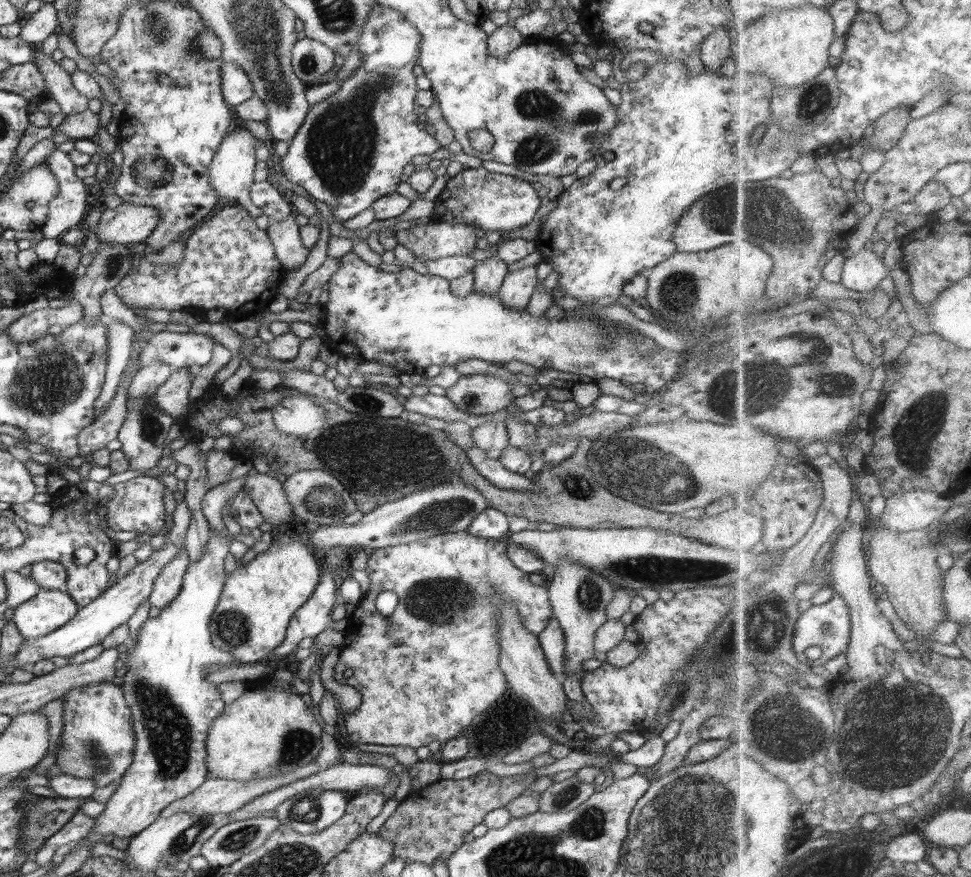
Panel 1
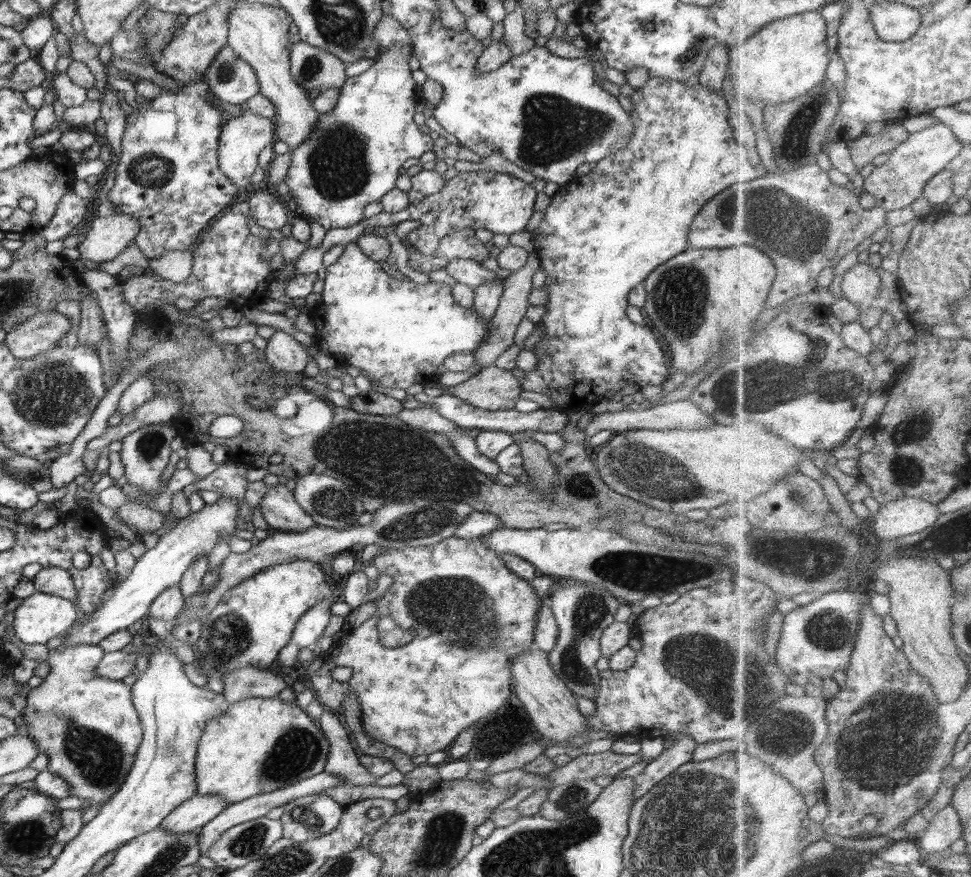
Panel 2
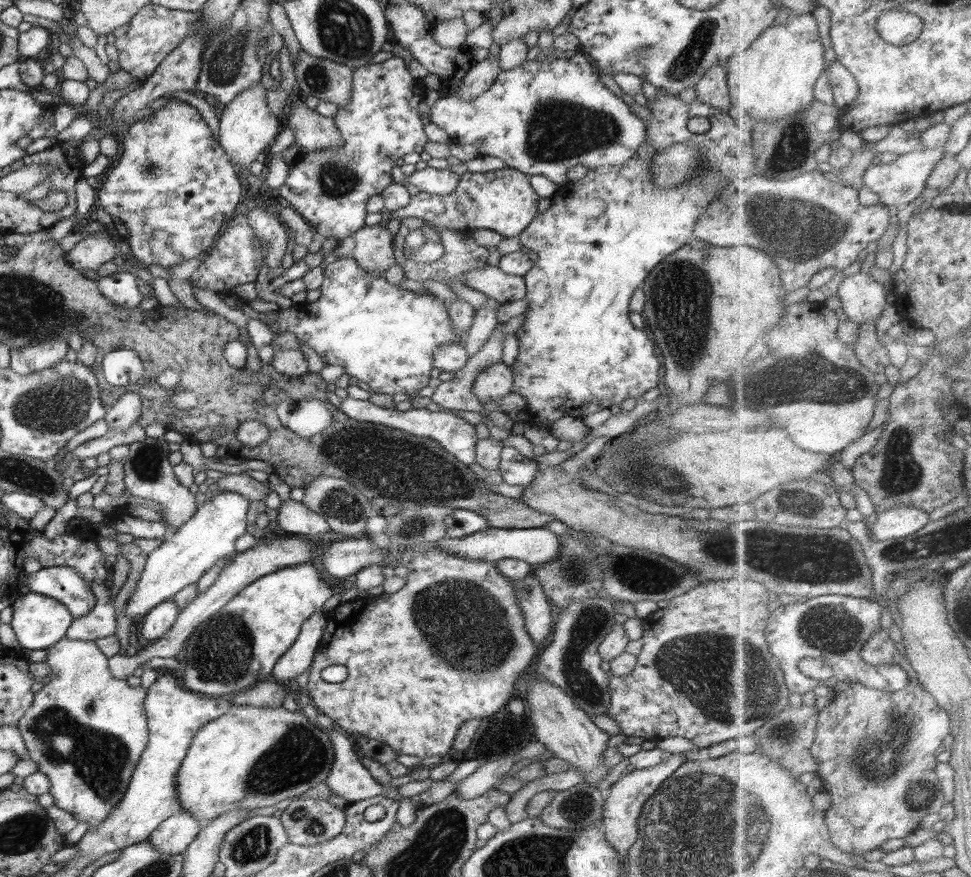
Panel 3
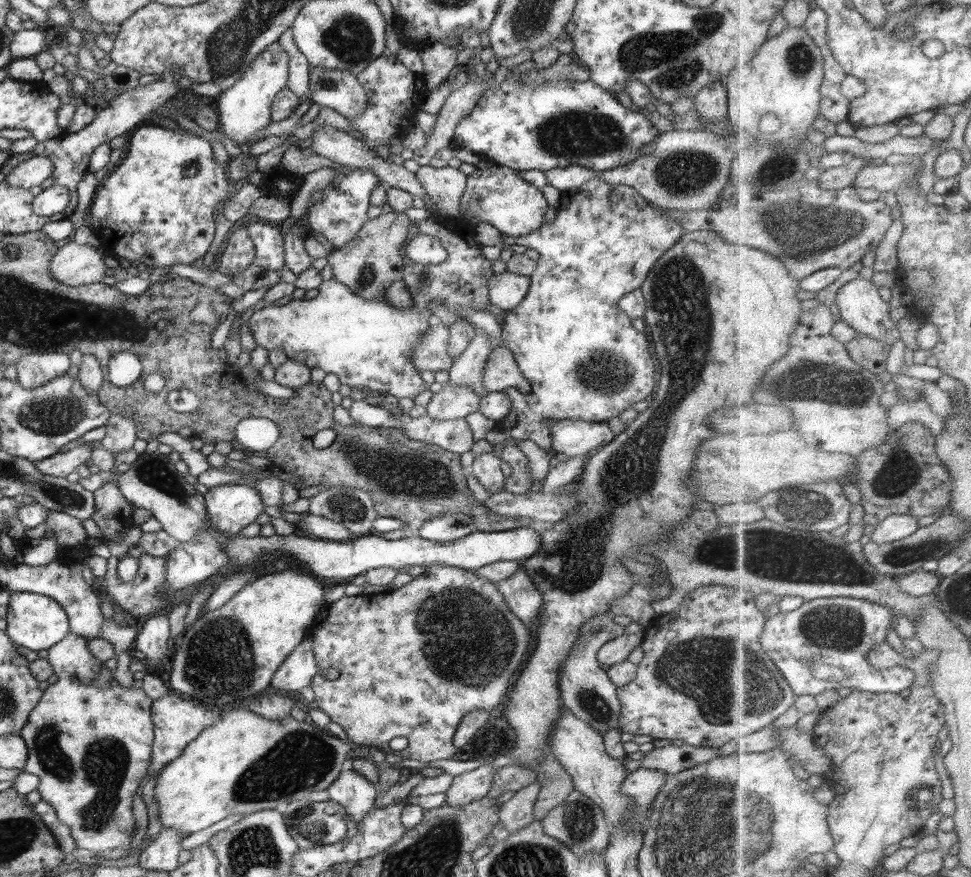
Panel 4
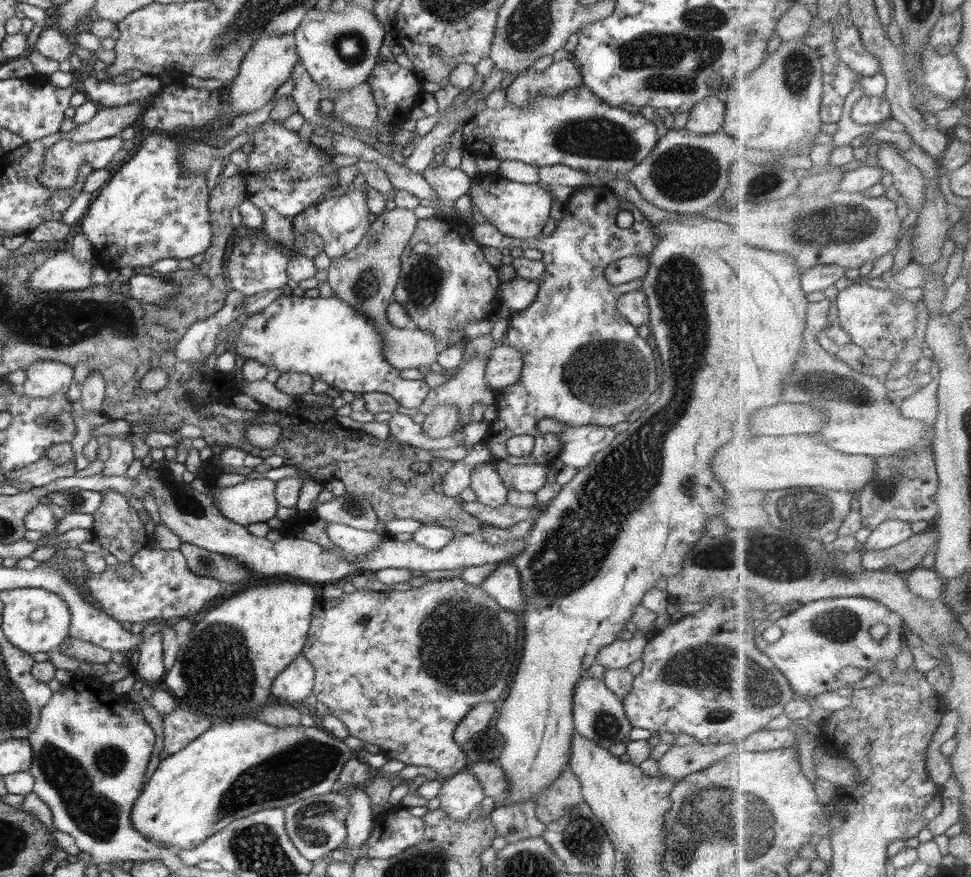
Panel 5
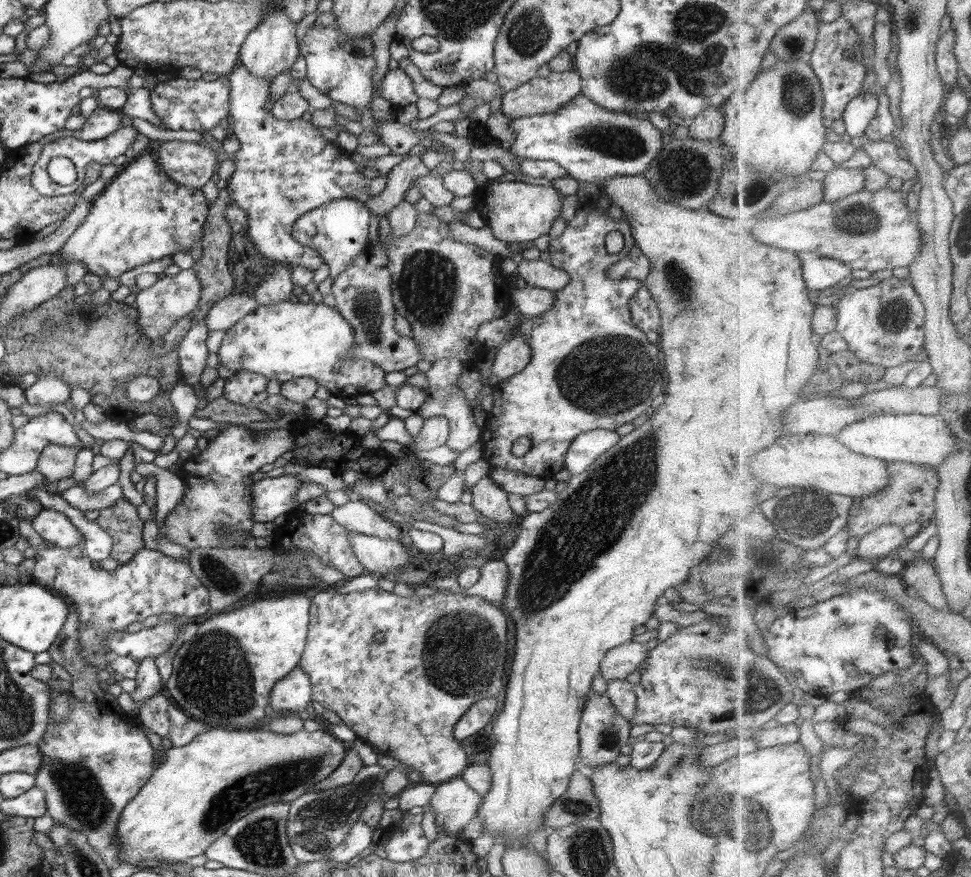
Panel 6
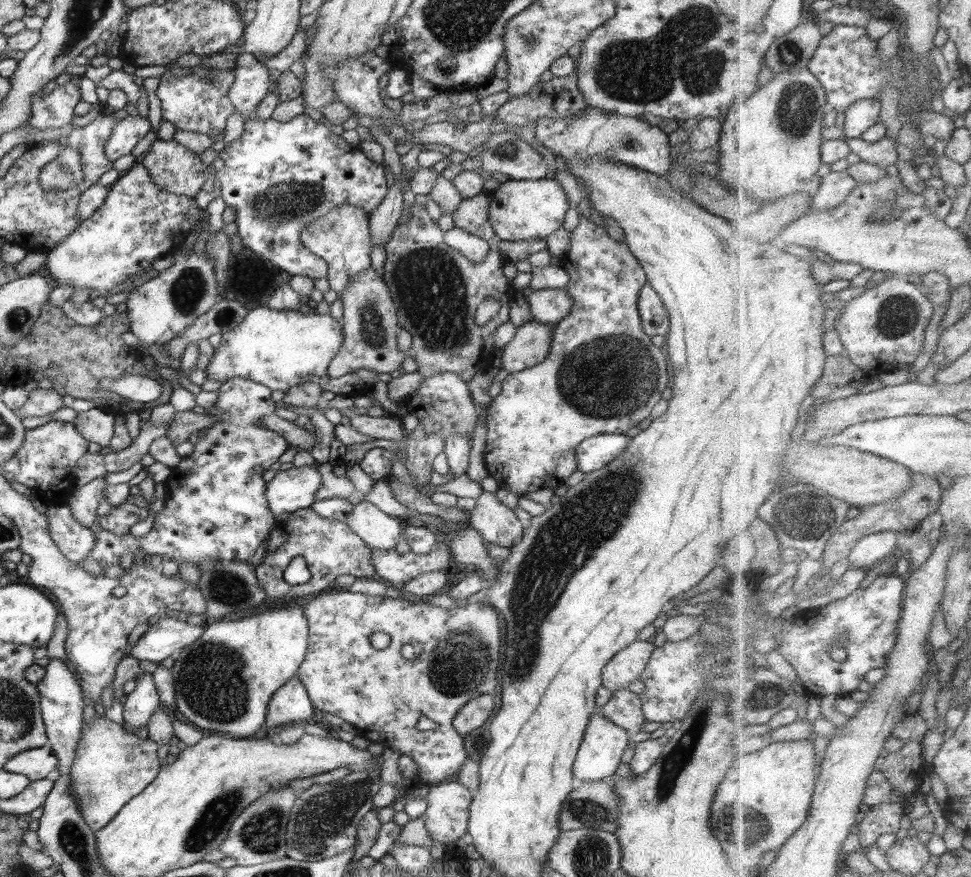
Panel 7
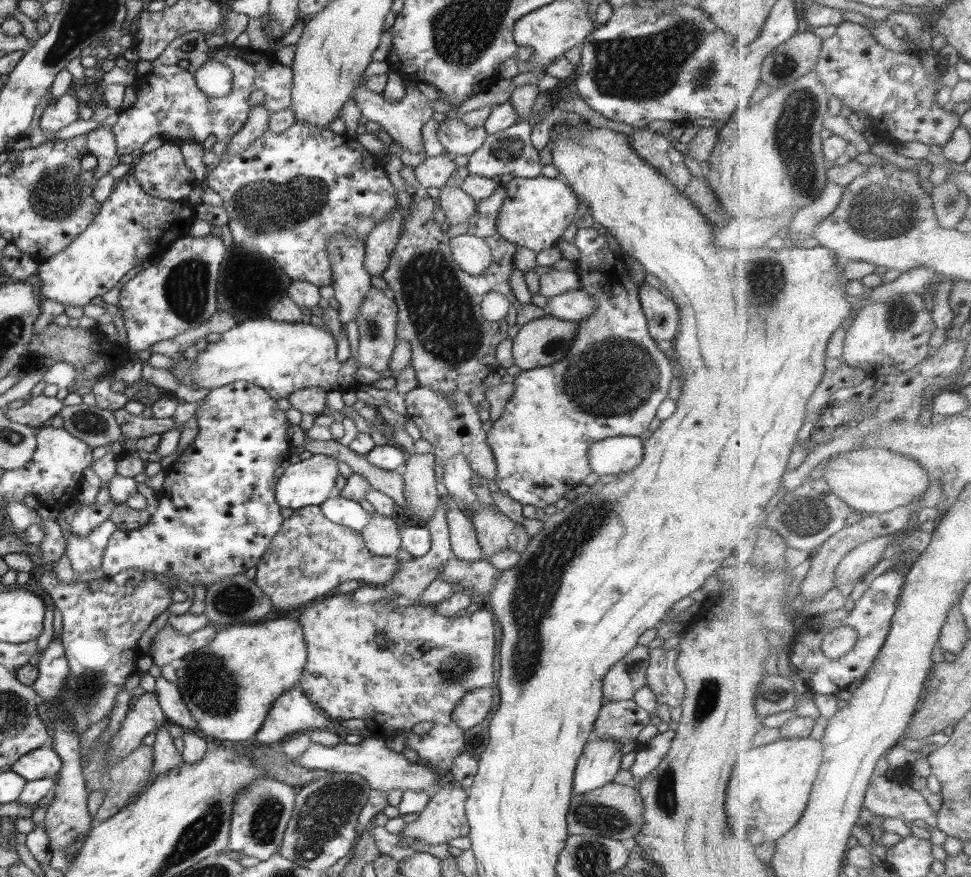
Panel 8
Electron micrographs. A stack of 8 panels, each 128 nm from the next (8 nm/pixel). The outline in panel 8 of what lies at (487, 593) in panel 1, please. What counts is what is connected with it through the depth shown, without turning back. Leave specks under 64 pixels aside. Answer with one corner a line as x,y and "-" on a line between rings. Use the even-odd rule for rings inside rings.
344,593
336,596
324,596
322,599
310,603
297,612
296,619
302,625
302,633
304,633
304,643
307,648
307,659
303,676
300,677
298,687
304,691
304,694
316,705
321,708
328,716
335,721
350,720
350,718
360,718
366,723
368,736
382,737
388,740
395,736
405,736
405,746
414,748
423,763
430,768
434,768
438,774
448,777
450,765
453,765
455,758
464,752
464,730
462,730
453,720
452,711
456,708
459,700
470,690
477,688
496,687
494,685
494,658
496,658
496,617
492,611
486,606
482,606
476,613
461,613
455,616
442,616
435,611
434,605
422,606
421,604
412,605
410,607
398,606
398,604
383,604
383,602
364,603
362,605
352,604
350,601
351,593
-
384,633
390,644
388,646
376,646
376,634
-
410,644
416,644
416,648
422,652
420,658
414,658
406,652
406,648
-
418,722
434,722
431,730
424,734
415,734
412,727

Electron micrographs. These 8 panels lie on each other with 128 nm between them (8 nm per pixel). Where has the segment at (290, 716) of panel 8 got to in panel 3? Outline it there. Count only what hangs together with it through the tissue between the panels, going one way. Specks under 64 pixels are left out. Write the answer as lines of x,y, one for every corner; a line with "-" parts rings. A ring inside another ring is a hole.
322,608
316,611
300,628
296,643
277,660
271,679
278,683
294,680
299,674
311,667
314,655
320,647
320,640
326,628
327,612

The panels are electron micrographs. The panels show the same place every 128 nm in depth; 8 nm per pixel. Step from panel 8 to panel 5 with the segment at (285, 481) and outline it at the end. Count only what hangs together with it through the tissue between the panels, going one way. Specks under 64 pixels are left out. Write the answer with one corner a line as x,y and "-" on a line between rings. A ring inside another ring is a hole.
268,478
246,479
230,488
216,488
214,506
228,520
248,527
248,524
267,522
276,515
277,482

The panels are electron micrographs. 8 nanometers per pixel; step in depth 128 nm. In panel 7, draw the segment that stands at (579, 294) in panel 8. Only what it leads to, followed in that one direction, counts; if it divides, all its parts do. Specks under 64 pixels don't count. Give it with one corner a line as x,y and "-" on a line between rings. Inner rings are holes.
544,289
532,291
526,302
533,320
554,325
564,320
574,307
574,300
566,289

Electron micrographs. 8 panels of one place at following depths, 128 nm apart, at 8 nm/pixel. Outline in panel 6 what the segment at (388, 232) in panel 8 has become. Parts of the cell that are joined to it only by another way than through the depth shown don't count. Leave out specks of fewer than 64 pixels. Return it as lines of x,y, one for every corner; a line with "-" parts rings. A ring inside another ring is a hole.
406,156
400,164
394,166
387,174
384,190
368,199
365,205
372,214
387,215
393,208
405,200
405,194
413,182
421,176
429,174
420,156

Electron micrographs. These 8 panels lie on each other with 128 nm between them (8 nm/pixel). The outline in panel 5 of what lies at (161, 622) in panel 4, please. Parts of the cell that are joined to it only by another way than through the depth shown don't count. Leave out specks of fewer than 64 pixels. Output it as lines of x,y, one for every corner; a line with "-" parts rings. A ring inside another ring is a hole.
156,632
150,637
144,637
144,643
140,642
140,657
138,662
132,665
133,674
145,684
154,684
160,681
167,671
163,661
162,632

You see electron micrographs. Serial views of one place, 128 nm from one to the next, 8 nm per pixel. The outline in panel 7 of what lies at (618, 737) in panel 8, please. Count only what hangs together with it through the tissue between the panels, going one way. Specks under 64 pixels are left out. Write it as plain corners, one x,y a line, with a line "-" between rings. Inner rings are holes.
627,688
615,690
606,704
600,707
601,715
630,735
640,732
647,722
642,712
641,698

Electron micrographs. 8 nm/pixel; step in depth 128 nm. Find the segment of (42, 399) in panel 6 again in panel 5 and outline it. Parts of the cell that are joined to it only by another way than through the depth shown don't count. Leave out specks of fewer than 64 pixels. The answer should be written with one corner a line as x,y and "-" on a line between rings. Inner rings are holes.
42,360
27,367
23,389
26,395
44,398
59,392
68,392
72,384
73,368
53,360

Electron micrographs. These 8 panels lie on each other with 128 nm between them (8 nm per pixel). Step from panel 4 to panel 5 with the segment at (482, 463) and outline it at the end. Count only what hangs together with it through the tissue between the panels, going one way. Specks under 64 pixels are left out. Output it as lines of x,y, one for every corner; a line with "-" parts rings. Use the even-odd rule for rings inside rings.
492,462
480,463
480,467
476,471
471,472
470,488
476,493
476,501
490,508
498,509
507,502
508,490
497,470
494,470

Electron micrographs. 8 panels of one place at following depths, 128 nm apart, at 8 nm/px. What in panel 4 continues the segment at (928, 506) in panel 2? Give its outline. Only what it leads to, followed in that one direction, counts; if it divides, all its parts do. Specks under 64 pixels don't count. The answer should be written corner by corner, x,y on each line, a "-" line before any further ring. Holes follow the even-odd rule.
913,515
890,516
877,527
871,540
886,545
916,535
921,530
919,519

